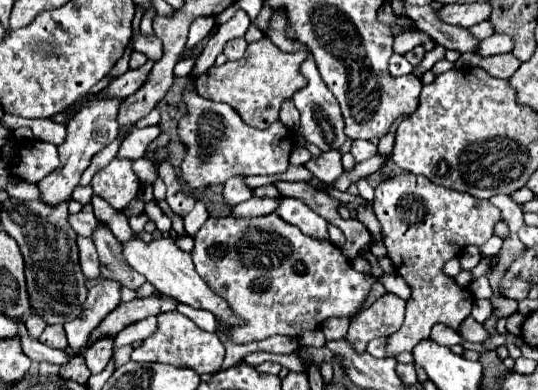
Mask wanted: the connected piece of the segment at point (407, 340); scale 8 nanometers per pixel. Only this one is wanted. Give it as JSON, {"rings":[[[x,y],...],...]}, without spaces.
{"rings":[[[414,173],[384,179],[376,187],[374,213],[382,225],[382,241],[388,257],[392,259],[396,273],[402,275],[412,289],[412,295],[406,301],[404,323],[386,341],[386,353],[398,357],[426,339],[434,323],[458,329],[470,315],[474,303],[470,291],[460,287],[454,277],[448,277],[444,265],[452,257],[458,257],[468,245],[484,245],[492,237],[494,225],[502,219],[502,213],[488,199],[476,199],[470,193],[434,185],[426,177]]]}

